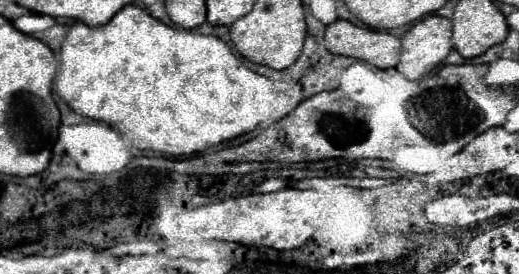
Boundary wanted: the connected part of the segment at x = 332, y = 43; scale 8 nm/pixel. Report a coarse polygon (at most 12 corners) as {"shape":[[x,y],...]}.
{"shape":[[335,20],[325,48],[379,68],[399,64],[401,40]]}

